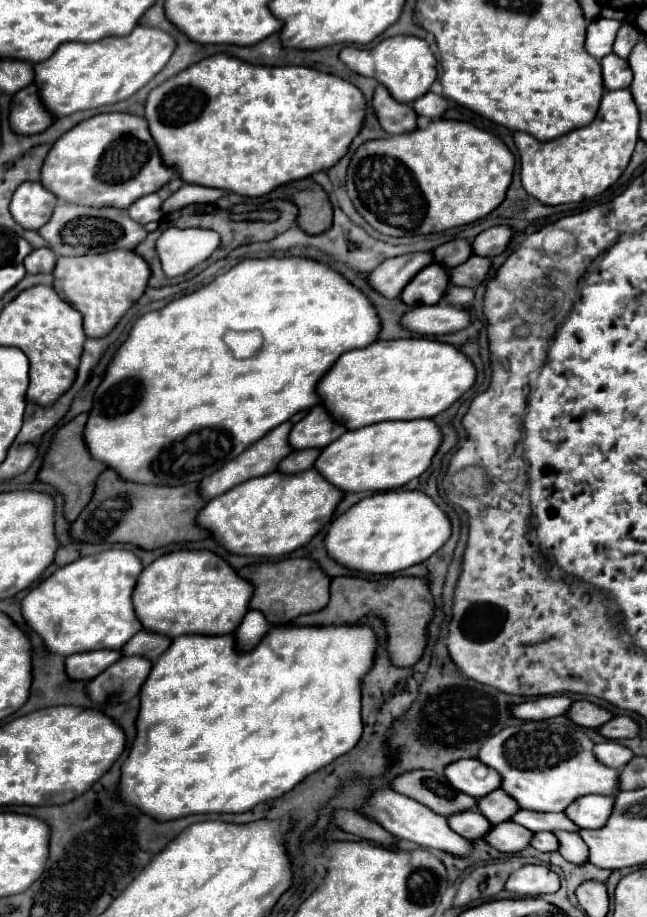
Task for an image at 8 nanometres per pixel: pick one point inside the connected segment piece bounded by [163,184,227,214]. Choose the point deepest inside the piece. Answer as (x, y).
(190, 193)

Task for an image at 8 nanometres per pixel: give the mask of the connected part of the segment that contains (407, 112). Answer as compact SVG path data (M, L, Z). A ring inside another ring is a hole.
M377 86L373 110L387 134L405 134L417 128L417 114L409 104L399 104L385 86Z

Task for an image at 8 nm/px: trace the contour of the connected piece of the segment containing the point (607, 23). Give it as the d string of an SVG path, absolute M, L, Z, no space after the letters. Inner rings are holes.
M599 18L589 22L587 26L587 40L585 40L585 50L601 60L603 56L613 52L613 42L617 30L623 26L623 22L613 20L613 18Z

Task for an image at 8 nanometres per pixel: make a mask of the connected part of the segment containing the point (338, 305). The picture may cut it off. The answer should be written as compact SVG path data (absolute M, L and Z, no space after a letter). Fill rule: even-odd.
M265 258L265 260L243 260L235 268L231 268L227 274L217 276L211 284L203 286L201 290L193 294L185 294L181 298L175 298L161 310L153 310L137 318L133 324L127 340L119 346L117 354L113 354L103 382L97 386L93 396L93 408L89 412L83 440L93 460L103 462L109 470L115 470L119 478L133 484L157 484L157 486L181 486L191 482L201 482L205 476L211 476L215 470L219 470L223 464L239 456L245 448L249 448L253 442L263 438L271 428L287 422L293 414L313 408L319 404L319 396L315 392L317 380L335 364L335 360L355 348L369 346L373 340L377 340L377 334L381 330L377 312L373 310L371 302L365 298L363 292L359 292L355 286L351 286L343 276L339 276L329 266L323 266L313 260L305 258ZM227 330L259 330L263 336L263 346L247 360L237 360L229 346L223 342L223 334Z

